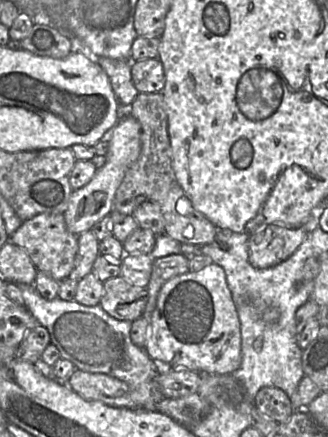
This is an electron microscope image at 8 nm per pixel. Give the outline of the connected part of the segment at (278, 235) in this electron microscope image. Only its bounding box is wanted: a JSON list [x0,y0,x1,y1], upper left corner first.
[248,225,312,269]

